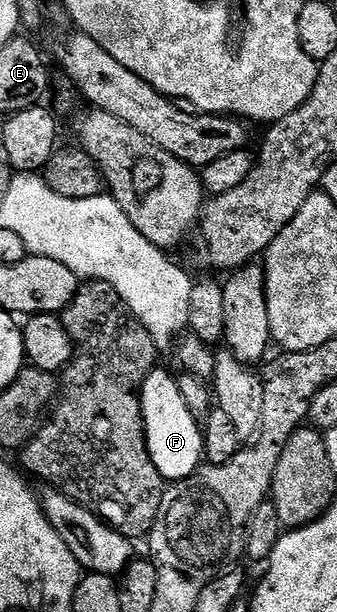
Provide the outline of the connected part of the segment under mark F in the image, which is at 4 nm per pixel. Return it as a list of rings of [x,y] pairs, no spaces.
[[[153,368],[148,373],[148,379],[144,381],[144,387],[140,390],[140,406],[144,410],[144,438],[148,442],[148,451],[152,457],[154,468],[169,483],[183,482],[184,479],[200,469],[204,453],[204,435],[202,433],[201,423],[186,408],[185,401],[182,400],[182,394],[173,375],[168,375],[161,368]]]

